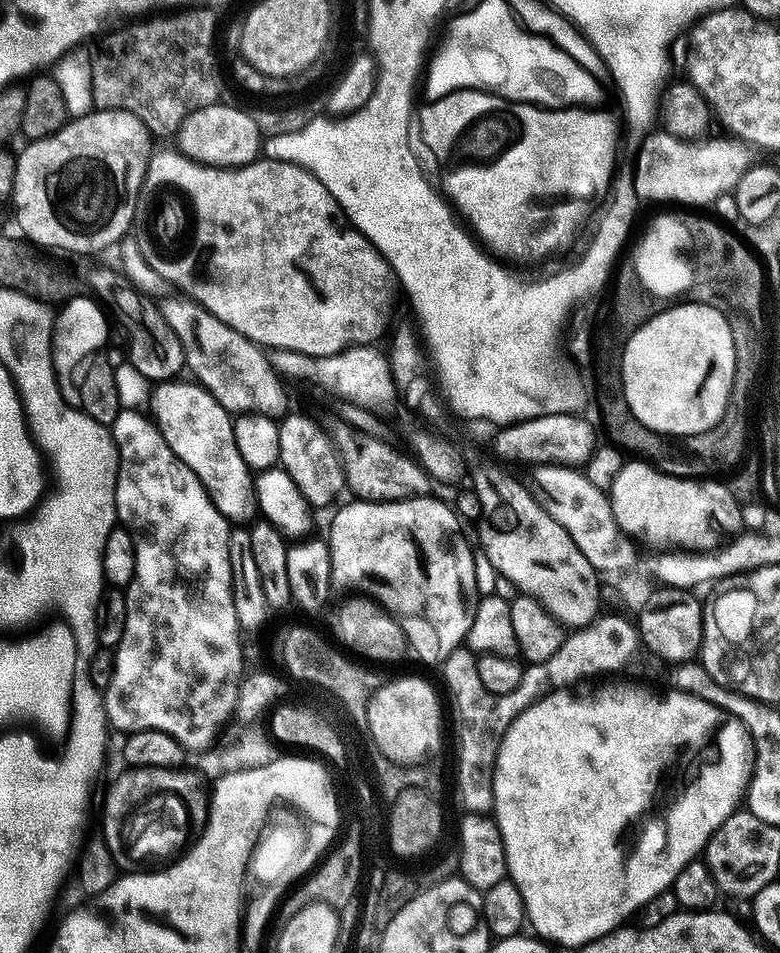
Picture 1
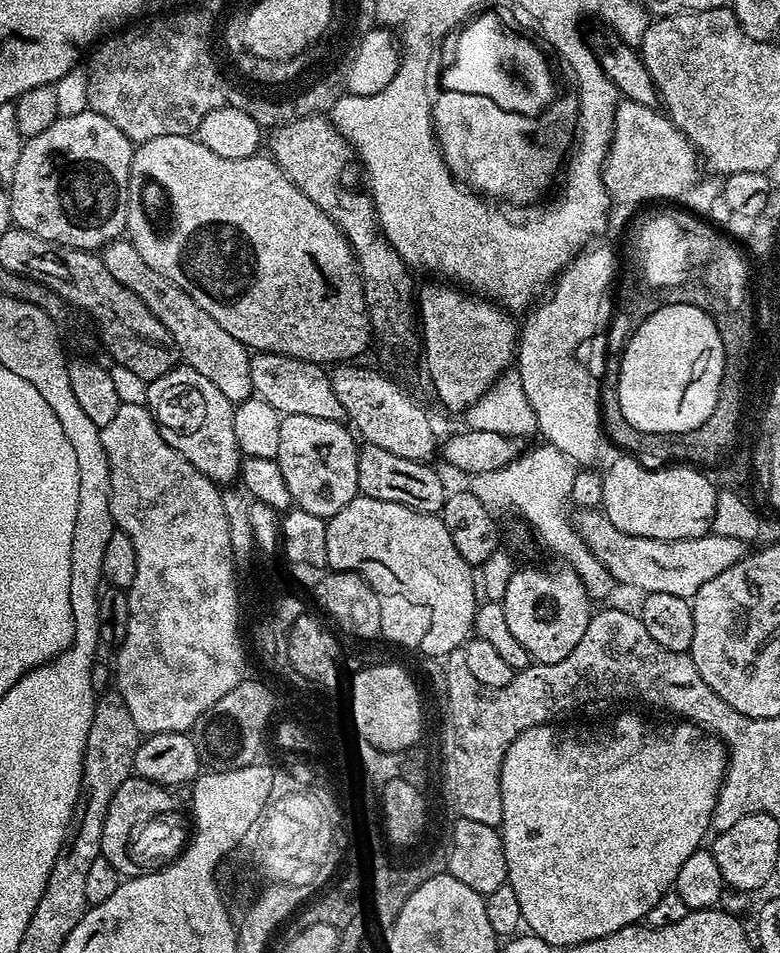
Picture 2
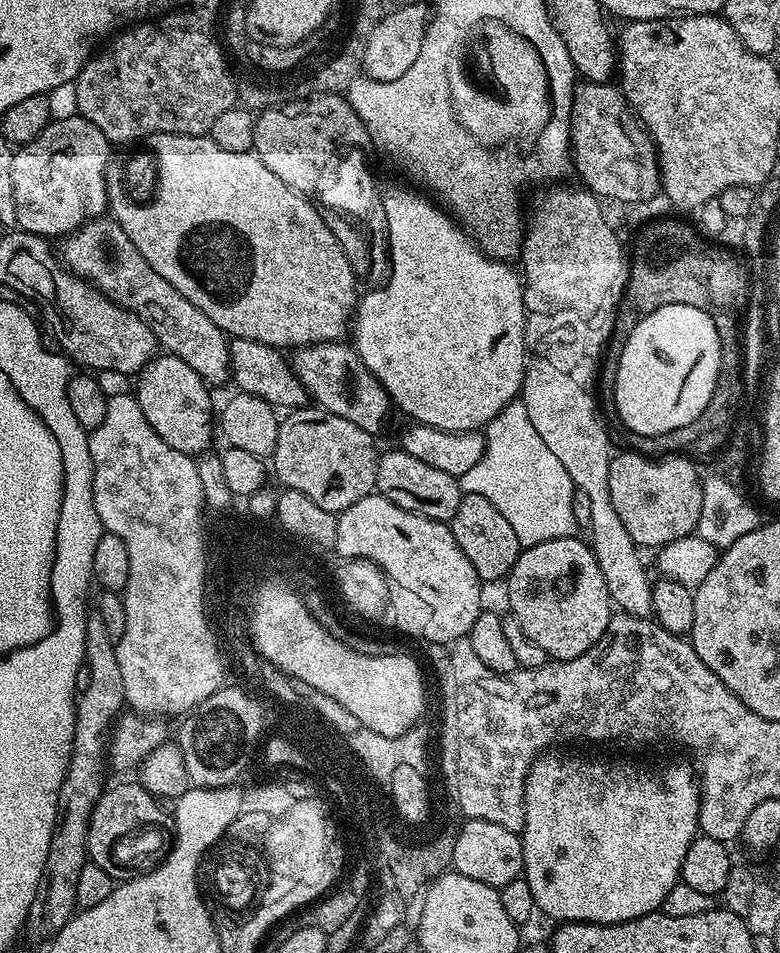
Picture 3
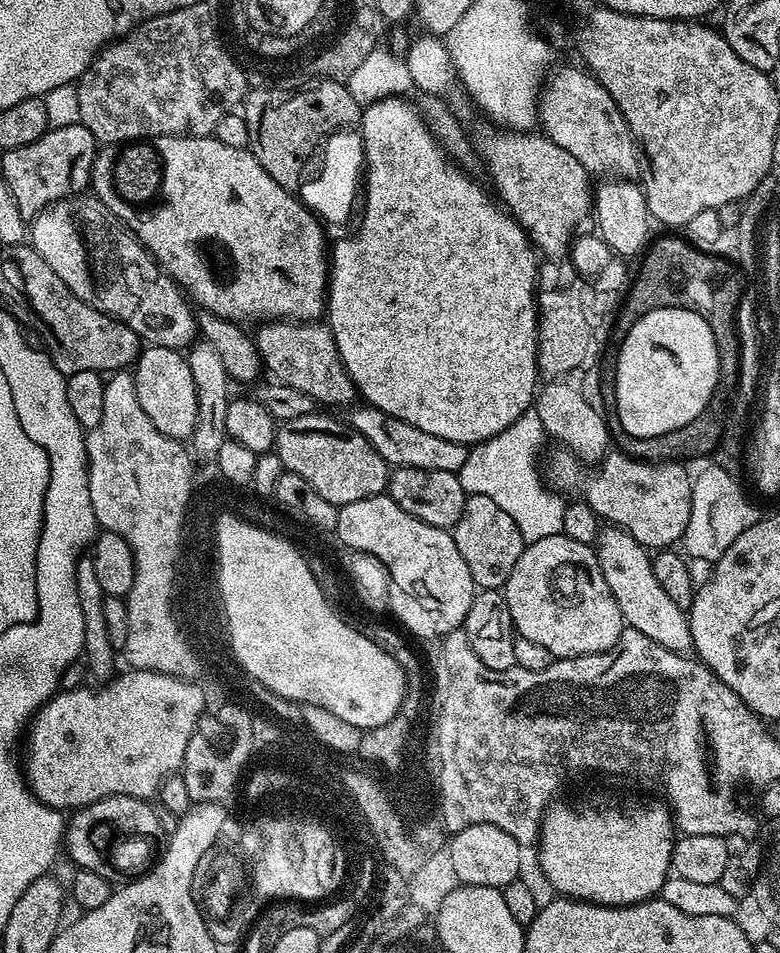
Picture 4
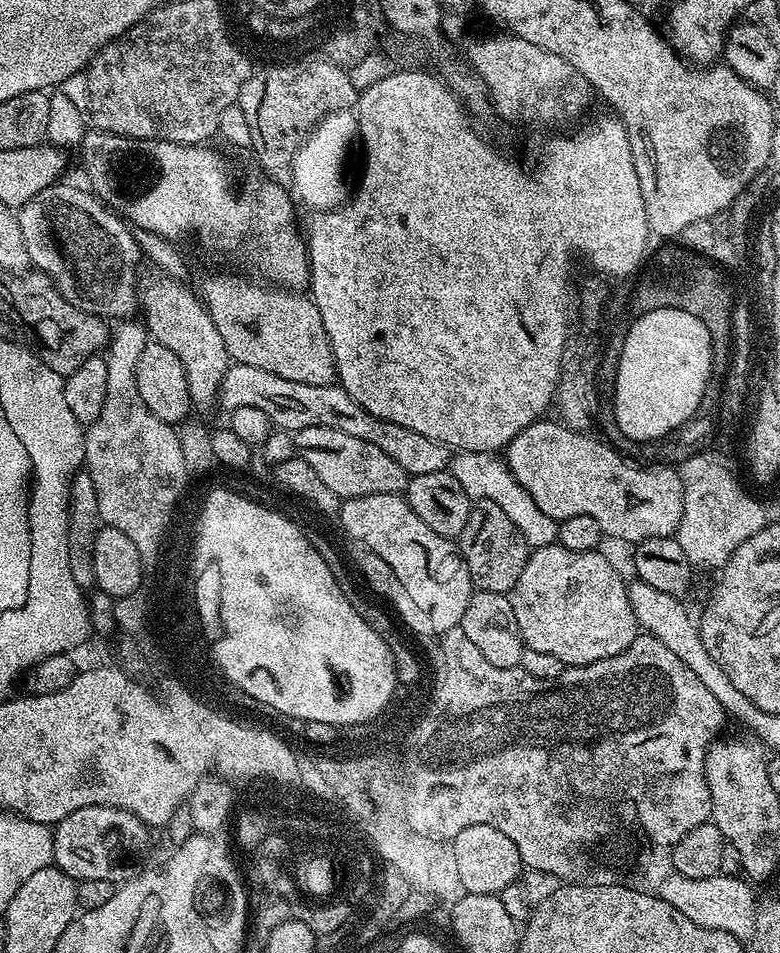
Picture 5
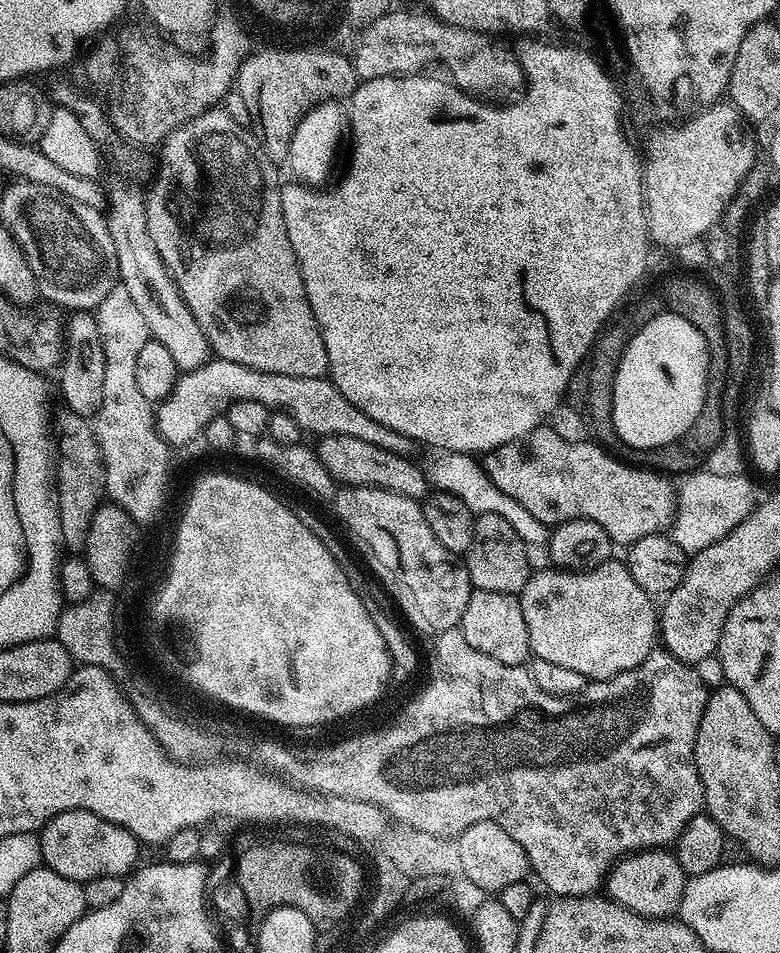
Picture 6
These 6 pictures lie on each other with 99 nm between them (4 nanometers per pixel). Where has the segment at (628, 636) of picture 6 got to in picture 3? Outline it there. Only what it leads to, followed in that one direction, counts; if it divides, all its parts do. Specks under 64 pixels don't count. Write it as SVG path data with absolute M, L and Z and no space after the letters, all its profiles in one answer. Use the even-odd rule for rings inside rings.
M576 536L554 538L550 542L523 549L506 577L507 584L508 604L512 607L509 608L510 615L518 622L518 626L522 626L526 638L542 646L552 660L578 658L578 654L590 650L608 631L608 623L614 614L612 599L608 597L602 570L598 570L591 547Z

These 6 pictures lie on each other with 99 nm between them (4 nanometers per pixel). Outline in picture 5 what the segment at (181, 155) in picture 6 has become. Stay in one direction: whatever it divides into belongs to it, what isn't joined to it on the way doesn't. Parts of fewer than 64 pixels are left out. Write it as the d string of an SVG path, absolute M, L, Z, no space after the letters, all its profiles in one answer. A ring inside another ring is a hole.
M220 272L217 276L206 277L198 287L199 298L217 326L231 359L238 364L258 366L258 370L270 370L270 374L278 374L278 378L290 378L290 382L306 382L306 386L333 383L337 379L336 360L332 356L322 314L318 314L318 306L312 301L311 295L300 290L259 283L255 284L244 276L235 276L232 272Z

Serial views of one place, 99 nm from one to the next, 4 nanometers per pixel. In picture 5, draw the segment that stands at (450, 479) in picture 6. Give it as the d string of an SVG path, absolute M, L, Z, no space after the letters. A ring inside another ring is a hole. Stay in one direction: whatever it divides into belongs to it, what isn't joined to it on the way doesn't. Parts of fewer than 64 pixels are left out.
M457 451L450 460L450 471L455 480L460 483L462 490L471 496L473 501L489 500L498 502L503 512L522 530L529 549L535 550L547 544L557 543L558 521L542 514L538 506L534 506L534 498L526 494L526 490L516 481L507 463L494 452L461 452Z

